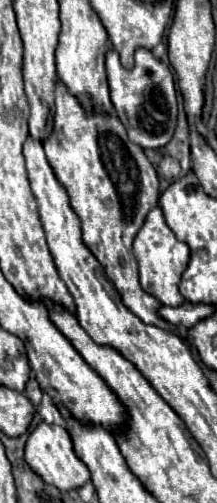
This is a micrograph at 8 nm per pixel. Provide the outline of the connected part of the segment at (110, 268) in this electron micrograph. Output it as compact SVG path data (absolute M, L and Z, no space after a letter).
M58 81L56 83L56 111L54 111L54 127L50 137L44 141L44 151L48 157L50 167L54 169L56 179L60 181L60 185L66 189L68 197L70 197L70 205L76 211L76 215L82 221L82 239L86 243L86 247L94 253L94 257L98 259L98 263L104 267L108 279L114 283L116 291L122 297L122 303L136 315L140 317L144 323L148 325L156 325L164 331L172 331L176 335L180 335L178 327L172 327L172 323L160 319L158 309L162 307L162 303L158 299L154 299L152 295L148 295L140 283L138 283L138 265L136 265L136 257L132 253L132 241L136 237L136 233L140 231L140 227L144 225L146 215L150 213L152 207L158 205L158 175L156 169L152 167L152 163L146 159L144 151L140 147L136 147L136 143L128 141L126 129L120 123L118 117L114 115L92 115L88 113L76 97L72 97L66 87Z

